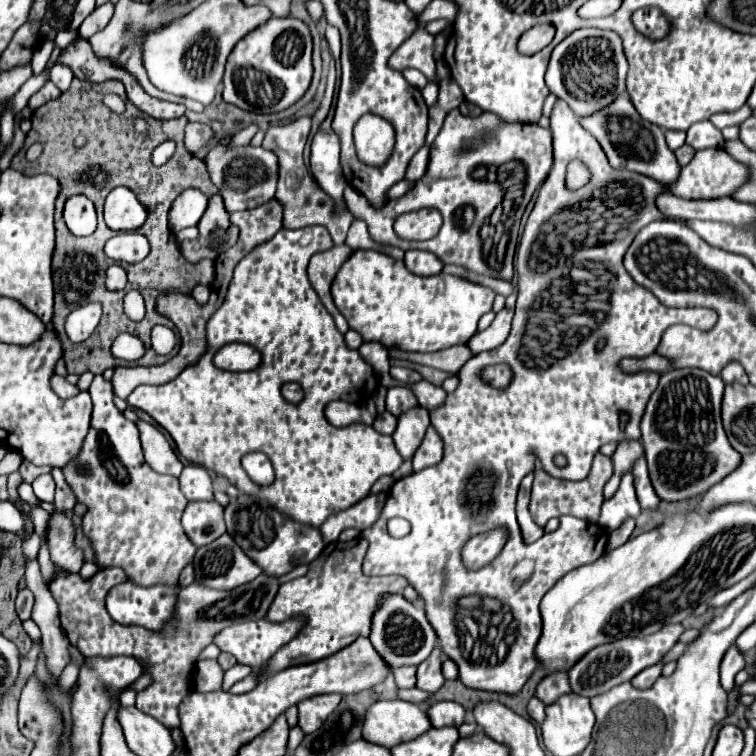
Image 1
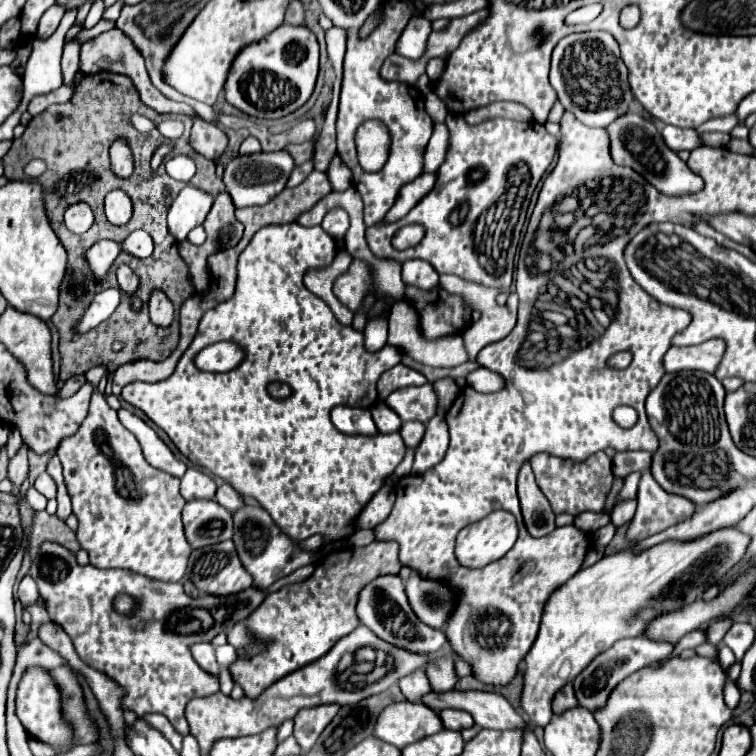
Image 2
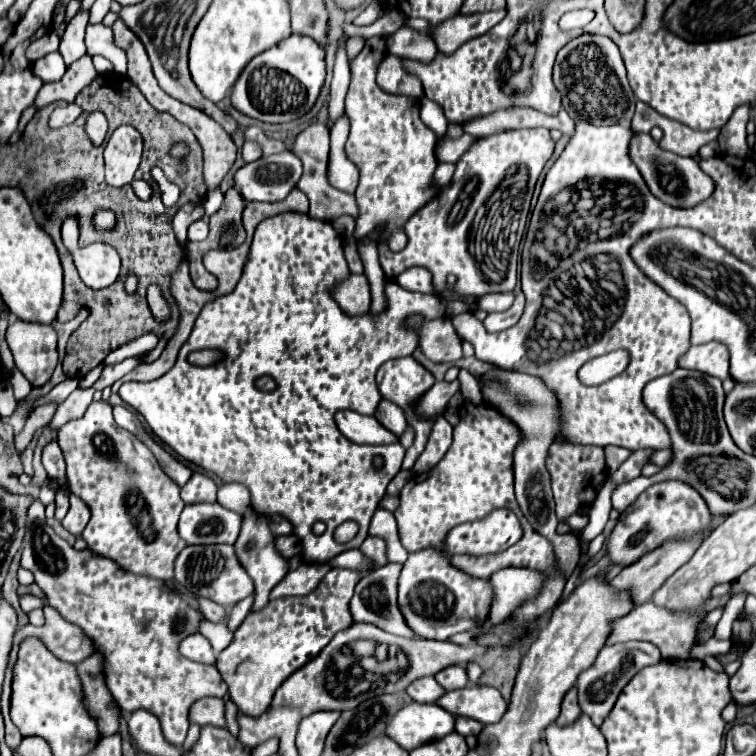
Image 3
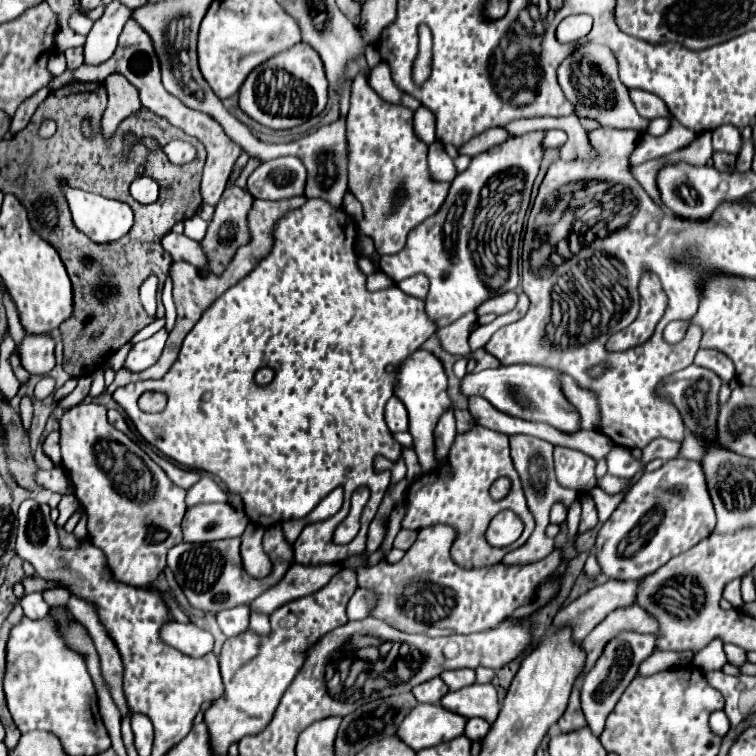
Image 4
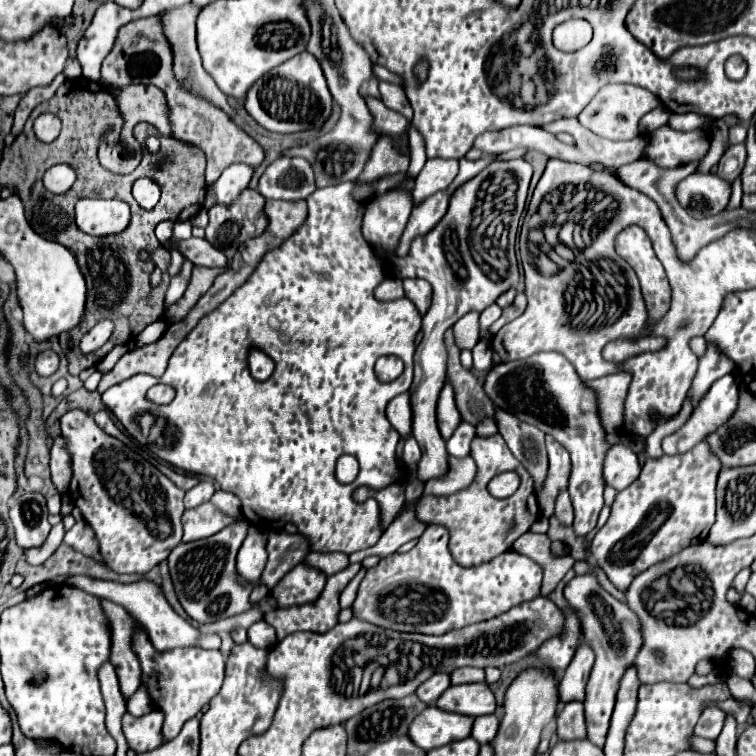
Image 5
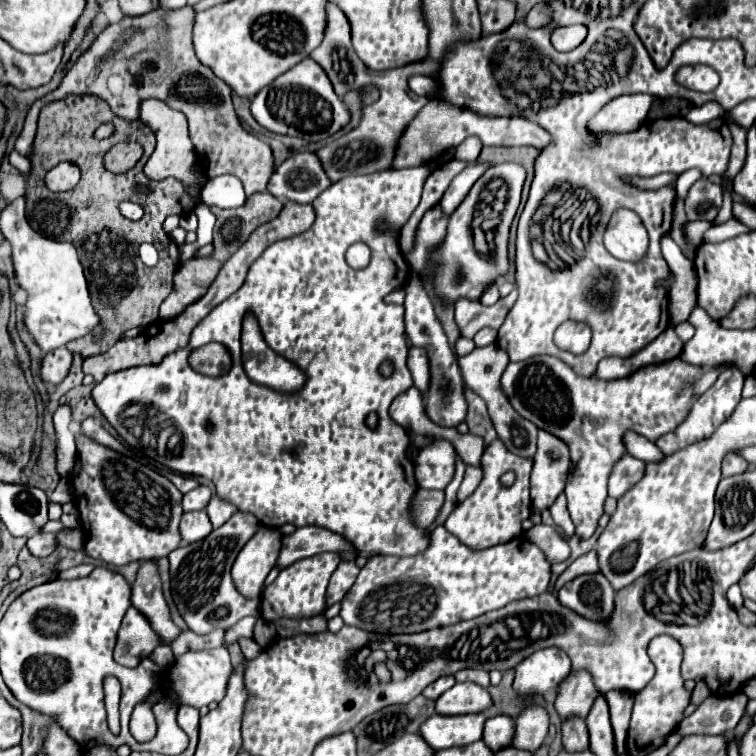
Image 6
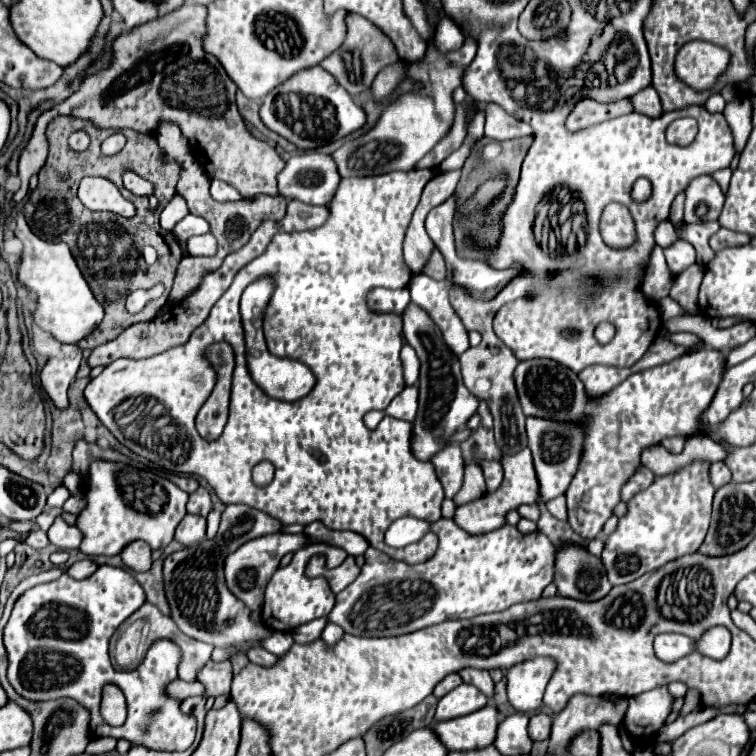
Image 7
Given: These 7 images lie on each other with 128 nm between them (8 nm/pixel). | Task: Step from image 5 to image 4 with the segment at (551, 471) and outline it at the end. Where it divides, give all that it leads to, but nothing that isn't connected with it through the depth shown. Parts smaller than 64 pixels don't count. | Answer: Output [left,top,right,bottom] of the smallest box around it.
[554,446,596,492]

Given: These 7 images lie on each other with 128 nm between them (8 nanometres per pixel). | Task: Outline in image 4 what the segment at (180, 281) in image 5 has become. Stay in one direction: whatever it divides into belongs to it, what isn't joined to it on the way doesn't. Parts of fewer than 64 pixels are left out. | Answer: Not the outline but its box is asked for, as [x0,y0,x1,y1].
[132,318,166,344]

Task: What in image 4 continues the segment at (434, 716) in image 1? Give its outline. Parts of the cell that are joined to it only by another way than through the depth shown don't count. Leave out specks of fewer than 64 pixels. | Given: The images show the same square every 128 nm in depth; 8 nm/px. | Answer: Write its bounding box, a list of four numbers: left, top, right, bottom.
[464,718,490,742]

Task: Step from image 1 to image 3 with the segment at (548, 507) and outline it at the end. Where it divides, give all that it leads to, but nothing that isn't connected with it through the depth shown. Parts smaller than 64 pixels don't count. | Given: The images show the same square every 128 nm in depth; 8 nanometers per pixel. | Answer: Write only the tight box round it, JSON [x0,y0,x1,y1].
[548,444,608,522]

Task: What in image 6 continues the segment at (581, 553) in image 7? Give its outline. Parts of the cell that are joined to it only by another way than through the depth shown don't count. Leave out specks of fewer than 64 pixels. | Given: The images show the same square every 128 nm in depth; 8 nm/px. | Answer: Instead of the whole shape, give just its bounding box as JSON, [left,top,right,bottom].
[558,572,616,620]

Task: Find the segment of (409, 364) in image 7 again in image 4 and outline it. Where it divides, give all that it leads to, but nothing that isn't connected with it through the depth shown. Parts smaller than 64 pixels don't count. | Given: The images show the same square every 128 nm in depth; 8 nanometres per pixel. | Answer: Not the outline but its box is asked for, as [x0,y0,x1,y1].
[380,132,544,474]

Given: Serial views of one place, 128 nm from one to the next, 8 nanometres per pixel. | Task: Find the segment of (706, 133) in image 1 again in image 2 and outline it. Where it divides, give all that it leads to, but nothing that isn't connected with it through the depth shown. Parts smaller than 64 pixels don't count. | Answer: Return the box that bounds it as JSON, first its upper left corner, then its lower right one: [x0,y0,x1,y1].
[700,132,730,146]

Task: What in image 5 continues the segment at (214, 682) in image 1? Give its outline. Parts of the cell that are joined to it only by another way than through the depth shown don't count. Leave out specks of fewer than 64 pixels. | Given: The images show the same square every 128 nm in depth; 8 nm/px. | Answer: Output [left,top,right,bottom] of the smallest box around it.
[66,576,222,652]

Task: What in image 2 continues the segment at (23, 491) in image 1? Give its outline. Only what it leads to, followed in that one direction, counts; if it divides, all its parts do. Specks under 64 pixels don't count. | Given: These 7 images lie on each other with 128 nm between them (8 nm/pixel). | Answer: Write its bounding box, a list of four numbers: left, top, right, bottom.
[26,488,46,510]

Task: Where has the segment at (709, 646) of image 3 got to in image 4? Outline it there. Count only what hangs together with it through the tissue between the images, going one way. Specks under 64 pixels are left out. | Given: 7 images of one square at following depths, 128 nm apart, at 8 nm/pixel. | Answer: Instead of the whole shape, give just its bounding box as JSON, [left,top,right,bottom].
[638,644,746,676]

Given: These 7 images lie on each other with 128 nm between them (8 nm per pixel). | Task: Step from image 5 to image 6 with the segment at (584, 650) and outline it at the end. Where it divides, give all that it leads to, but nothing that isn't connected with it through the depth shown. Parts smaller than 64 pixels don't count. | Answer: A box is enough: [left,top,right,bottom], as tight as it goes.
[556,672,596,720]

